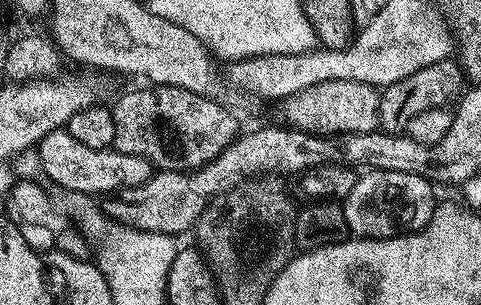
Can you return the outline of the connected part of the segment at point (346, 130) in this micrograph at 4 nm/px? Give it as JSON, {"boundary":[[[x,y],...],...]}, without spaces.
{"boundary":[[[320,81],[320,85],[308,85],[300,93],[281,100],[285,126],[295,131],[306,131],[309,135],[323,137],[345,137],[347,135],[369,135],[379,130],[379,88],[369,87],[360,81]]]}

